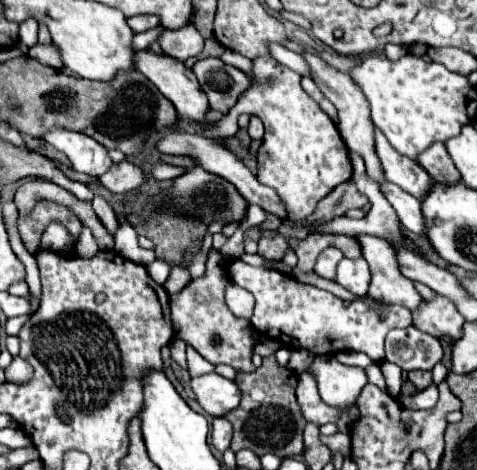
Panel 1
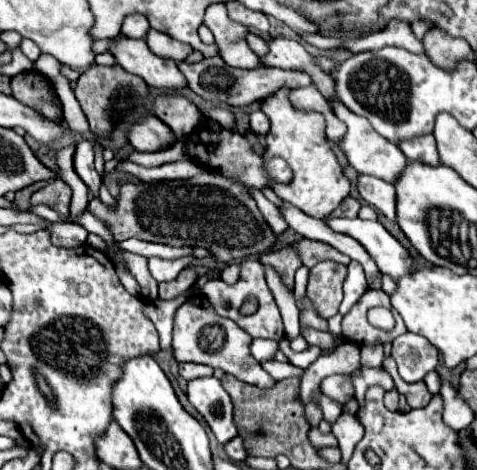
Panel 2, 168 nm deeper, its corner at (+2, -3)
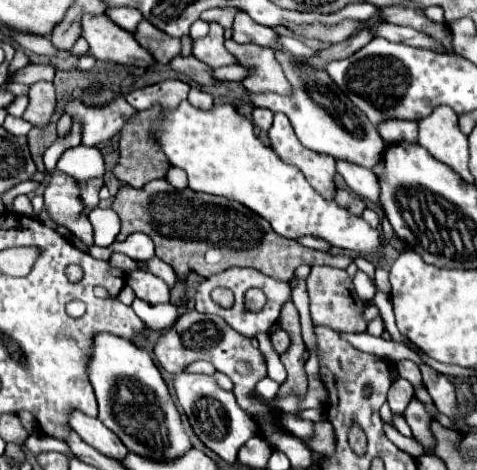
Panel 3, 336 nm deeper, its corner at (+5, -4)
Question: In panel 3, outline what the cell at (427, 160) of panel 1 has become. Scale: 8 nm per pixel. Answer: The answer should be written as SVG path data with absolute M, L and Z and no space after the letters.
M385 121L385 125L379 125L379 133L385 139L385 143L417 143L417 123L413 121Z

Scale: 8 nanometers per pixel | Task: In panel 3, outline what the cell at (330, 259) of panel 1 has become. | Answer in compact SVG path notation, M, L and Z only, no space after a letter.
M319 265L311 267L311 273L307 277L307 295L309 295L311 321L315 325L325 325L335 331L349 331L349 333L359 333L367 329L361 317L363 301L357 297L347 271L341 271L337 267L319 267Z

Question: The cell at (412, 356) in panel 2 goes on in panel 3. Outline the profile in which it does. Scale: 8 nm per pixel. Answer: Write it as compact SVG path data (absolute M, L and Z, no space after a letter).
M393 383L391 389L389 389L389 395L387 395L387 401L391 405L391 411L393 413L403 413L409 399L413 397L413 387L411 383Z

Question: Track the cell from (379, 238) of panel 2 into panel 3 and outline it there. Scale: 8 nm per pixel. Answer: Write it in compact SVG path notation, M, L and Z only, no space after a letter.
M183 101L175 111L163 111L165 119L155 123L155 135L163 145L171 165L185 169L189 187L211 195L223 195L239 201L253 213L265 217L271 227L289 239L301 235L317 235L327 243L369 255L381 257L379 229L369 227L361 217L351 215L335 201L325 201L311 189L297 167L283 163L275 151L263 145L253 131L249 119L239 115L231 105L217 105L211 111L199 111L189 101Z

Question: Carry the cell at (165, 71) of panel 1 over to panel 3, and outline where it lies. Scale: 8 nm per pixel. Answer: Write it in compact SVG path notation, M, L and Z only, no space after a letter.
M83 17L83 37L91 47L91 55L101 61L111 61L119 65L133 65L141 69L151 69L155 59L151 53L133 41L133 33L121 29L109 17Z

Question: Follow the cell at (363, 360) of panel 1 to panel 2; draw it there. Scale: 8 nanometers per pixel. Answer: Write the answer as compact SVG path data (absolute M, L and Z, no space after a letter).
M372 344L372 346L364 346L362 348L362 366L380 368L382 366L382 358L384 358L384 348L380 344Z

